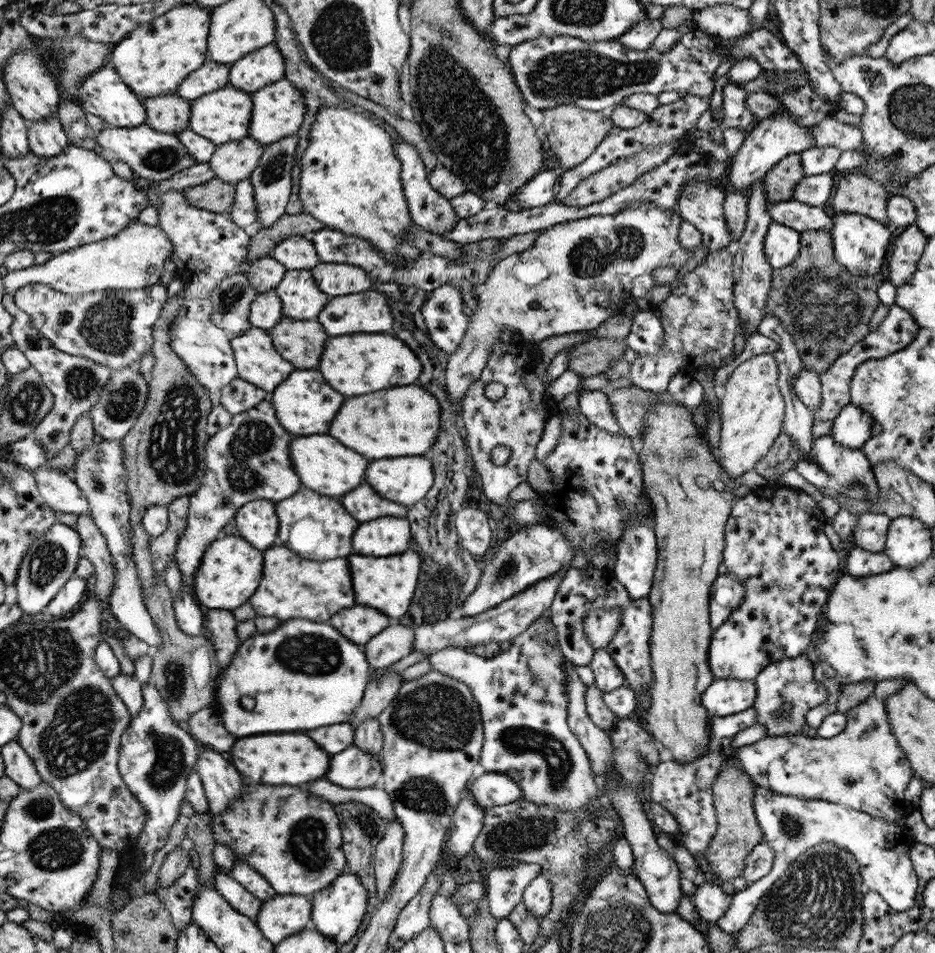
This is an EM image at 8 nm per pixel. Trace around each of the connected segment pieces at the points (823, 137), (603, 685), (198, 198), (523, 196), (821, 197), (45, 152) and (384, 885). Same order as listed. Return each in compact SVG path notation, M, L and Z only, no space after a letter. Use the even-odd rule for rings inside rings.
M830 116L814 124L812 128L813 146L835 146L841 152L857 150L864 145L862 132L852 124L839 122Z
M606 648L594 651L589 667L593 670L595 685L604 693L612 692L626 684L623 672L616 666Z
M216 177L181 191L190 206L217 213L230 211L236 198L236 186Z
M540 170L518 192L515 202L522 209L532 209L552 203L559 191L557 176L552 171Z
M830 172L805 176L794 187L793 199L810 206L823 206L834 192L836 179L837 175Z
M57 117L28 120L27 123L29 147L36 156L57 157L70 144Z
M394 819L388 824L385 830L385 837L381 839L381 843L377 846L376 851L376 876L378 906L380 902L385 900L386 895L390 893L392 885L394 885L394 877L400 871L400 865L403 858L403 844L405 833L400 825L400 821Z

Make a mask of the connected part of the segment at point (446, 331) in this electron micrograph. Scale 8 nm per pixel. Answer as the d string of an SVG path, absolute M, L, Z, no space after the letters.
M452 283L435 288L421 308L432 342L448 358L460 347L469 324L469 316L462 311L465 298L456 288Z

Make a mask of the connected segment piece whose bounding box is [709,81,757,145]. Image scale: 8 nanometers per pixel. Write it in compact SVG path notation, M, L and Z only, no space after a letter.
M728 81L723 87L722 123L709 133L710 139L718 145L724 145L726 128L746 128L757 118L746 106L747 92L739 84Z

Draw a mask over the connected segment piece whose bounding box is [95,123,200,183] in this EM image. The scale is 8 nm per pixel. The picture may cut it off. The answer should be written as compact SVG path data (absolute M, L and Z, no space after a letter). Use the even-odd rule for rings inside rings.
M146 123L130 129L109 127L102 130L95 139L106 155L127 162L136 176L146 178L150 182L165 181L181 170L200 163L189 153L188 147L181 142L177 134L154 131L154 128Z

